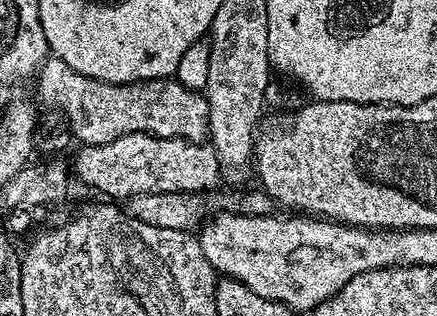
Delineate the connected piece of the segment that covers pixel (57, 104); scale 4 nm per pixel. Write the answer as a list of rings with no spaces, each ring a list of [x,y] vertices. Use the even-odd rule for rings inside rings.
[[[49,57],[37,72],[37,83],[38,81],[39,99],[44,103],[44,108],[60,111],[71,126],[72,136],[83,145],[100,147],[117,137],[125,137],[125,133],[138,131],[166,139],[187,139],[190,143],[202,143],[209,131],[206,94],[203,91],[185,89],[185,85],[181,85],[174,77],[142,79],[136,83],[106,83],[100,79],[85,77],[69,69],[65,61]]]

